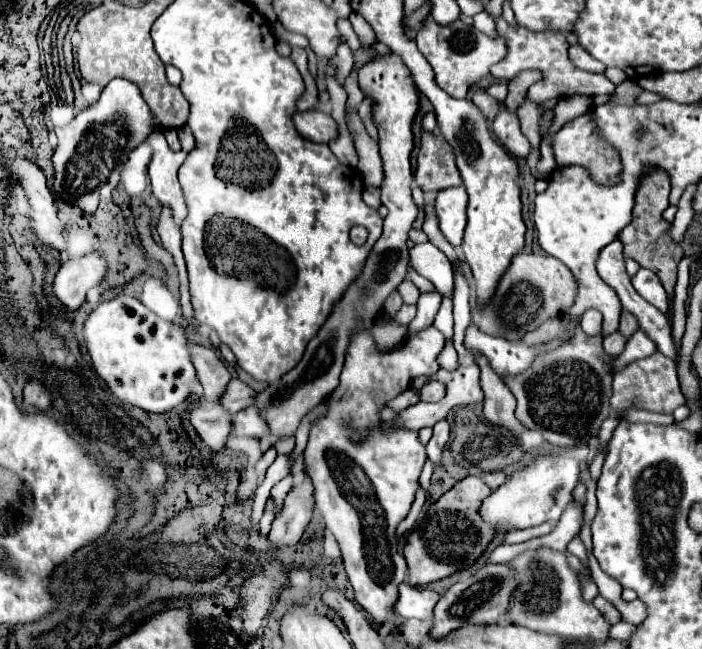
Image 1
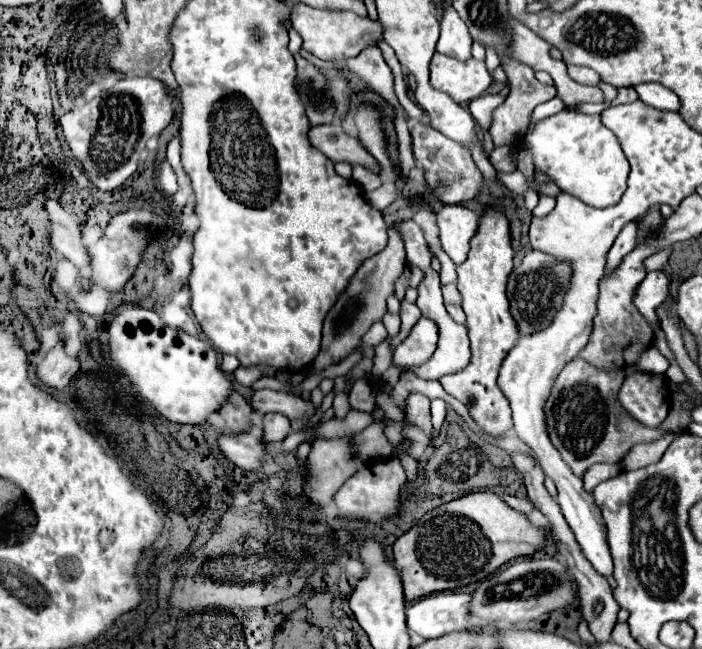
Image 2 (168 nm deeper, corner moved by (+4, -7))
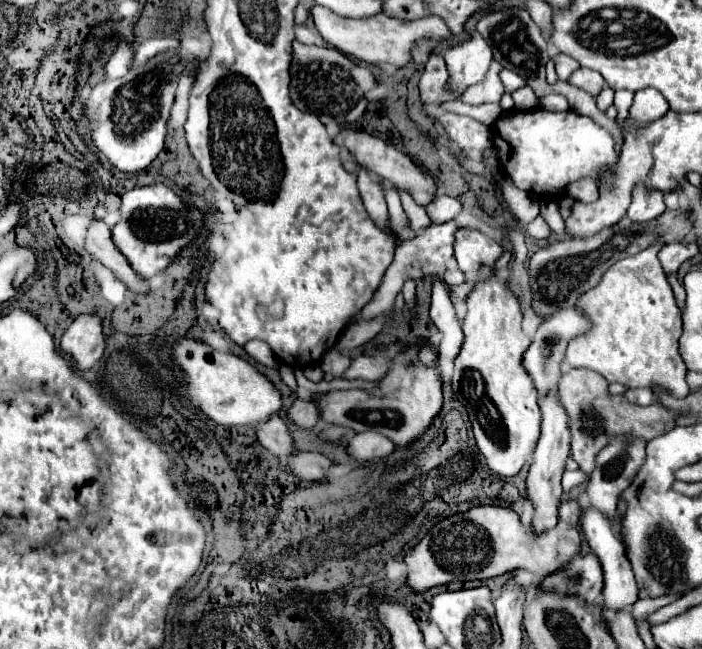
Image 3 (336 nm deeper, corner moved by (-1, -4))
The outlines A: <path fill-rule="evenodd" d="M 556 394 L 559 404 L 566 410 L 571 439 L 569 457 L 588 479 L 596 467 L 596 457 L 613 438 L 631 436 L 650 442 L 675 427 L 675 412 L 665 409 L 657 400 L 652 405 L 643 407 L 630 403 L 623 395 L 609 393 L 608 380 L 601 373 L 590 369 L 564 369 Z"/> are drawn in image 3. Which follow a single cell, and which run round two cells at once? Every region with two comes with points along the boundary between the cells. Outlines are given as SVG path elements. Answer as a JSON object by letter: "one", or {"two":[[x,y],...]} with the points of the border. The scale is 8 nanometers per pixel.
{"A":"one"}

